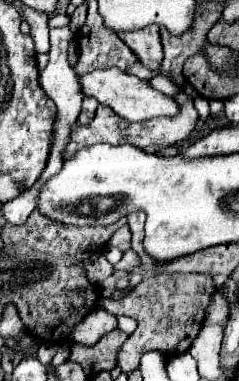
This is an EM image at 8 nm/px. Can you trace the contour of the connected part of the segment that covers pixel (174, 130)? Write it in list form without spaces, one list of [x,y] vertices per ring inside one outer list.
[[[180,90],[176,94],[176,101],[180,105],[180,113],[176,117],[160,117],[160,119],[148,119],[148,121],[138,121],[138,123],[128,123],[126,119],[120,119],[114,115],[112,109],[108,109],[106,105],[98,105],[98,111],[96,111],[96,117],[92,119],[90,125],[80,125],[80,123],[74,123],[72,125],[72,131],[70,131],[70,143],[66,145],[66,149],[62,151],[62,159],[68,159],[72,157],[76,151],[84,149],[84,147],[90,147],[94,143],[110,143],[110,145],[122,145],[122,143],[130,143],[142,151],[148,151],[148,153],[156,153],[158,149],[162,147],[168,147],[168,145],[176,145],[180,141],[184,141],[188,137],[188,133],[194,129],[196,121],[198,120],[198,112],[194,106],[193,100],[184,92]]]

